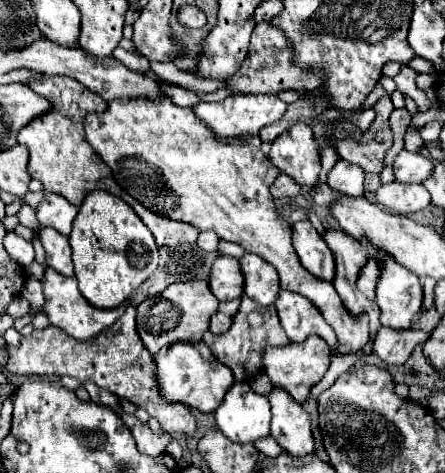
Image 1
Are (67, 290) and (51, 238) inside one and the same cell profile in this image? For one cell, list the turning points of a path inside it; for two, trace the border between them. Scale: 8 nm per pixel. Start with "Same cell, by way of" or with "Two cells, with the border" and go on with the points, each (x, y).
Two cells, with the border (46, 267), (55, 269), (55, 271), (58, 271), (59, 273), (61, 273), (61, 275), (66, 275), (67, 277), (74, 276)

